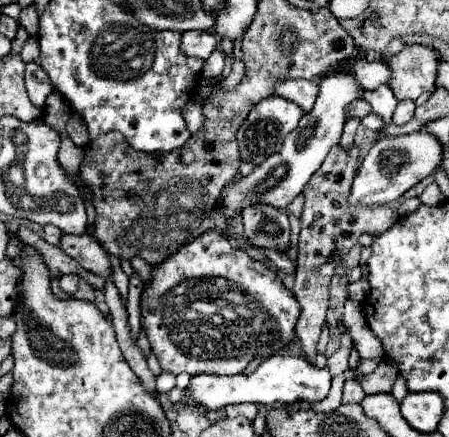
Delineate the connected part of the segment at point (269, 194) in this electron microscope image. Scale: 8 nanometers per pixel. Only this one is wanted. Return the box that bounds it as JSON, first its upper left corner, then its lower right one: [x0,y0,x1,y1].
[221,71,365,219]

